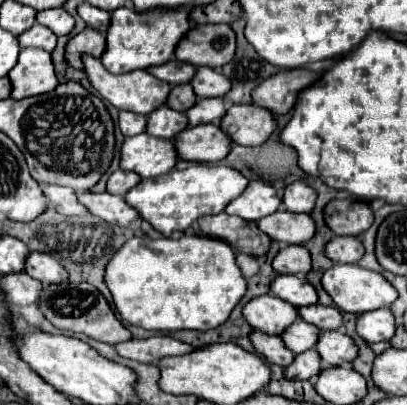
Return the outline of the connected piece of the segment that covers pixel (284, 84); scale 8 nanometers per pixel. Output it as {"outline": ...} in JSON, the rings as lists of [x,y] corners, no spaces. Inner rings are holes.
{"outline":[[[307,69],[279,71],[267,81],[259,83],[253,89],[251,99],[255,105],[269,109],[273,115],[285,115],[293,107],[297,93],[309,87],[315,79],[319,79],[319,75]]]}

